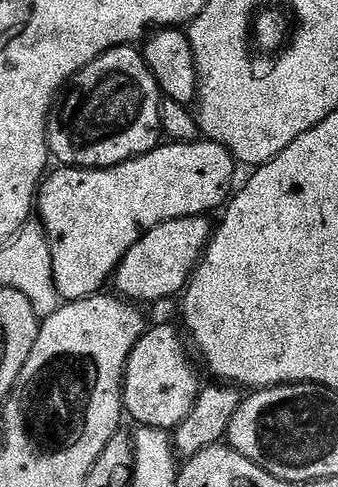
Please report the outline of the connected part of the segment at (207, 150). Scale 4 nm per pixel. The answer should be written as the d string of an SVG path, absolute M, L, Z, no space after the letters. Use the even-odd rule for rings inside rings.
M197 140L194 142L173 142L171 144L157 145L156 149L148 154L139 154L136 158L131 158L129 162L124 162L120 166L107 166L104 170L82 170L79 168L56 168L43 179L38 190L38 219L39 225L44 231L44 236L48 240L48 251L52 254L52 279L54 288L60 293L64 302L76 302L80 298L90 298L93 294L101 293L105 289L104 281L111 279L116 273L118 264L126 256L126 252L138 241L150 228L162 224L171 218L198 218L211 215L211 210L219 211L227 203L233 193L234 185L232 181L236 178L238 163L233 158L232 153L216 142L207 140Z

